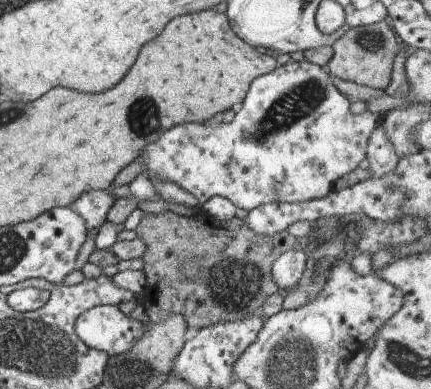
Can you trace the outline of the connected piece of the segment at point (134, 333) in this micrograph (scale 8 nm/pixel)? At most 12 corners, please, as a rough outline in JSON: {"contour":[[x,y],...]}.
{"contour":[[109,304],[74,323],[76,334],[109,357],[125,353],[149,322]]}

